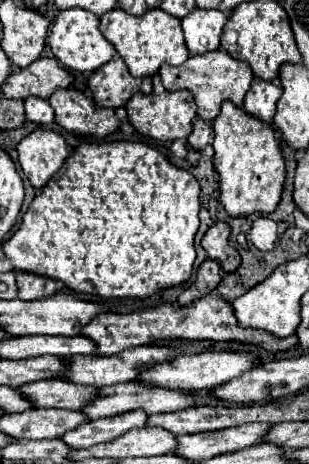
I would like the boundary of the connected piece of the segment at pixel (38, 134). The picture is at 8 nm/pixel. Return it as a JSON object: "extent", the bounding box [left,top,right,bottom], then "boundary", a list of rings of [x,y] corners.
{"extent":[17,128,69,188],"boundary":[[[37,128],[27,134],[19,142],[17,152],[19,164],[35,188],[47,184],[47,180],[59,172],[61,164],[69,156],[65,138],[59,132],[47,128]]]}

